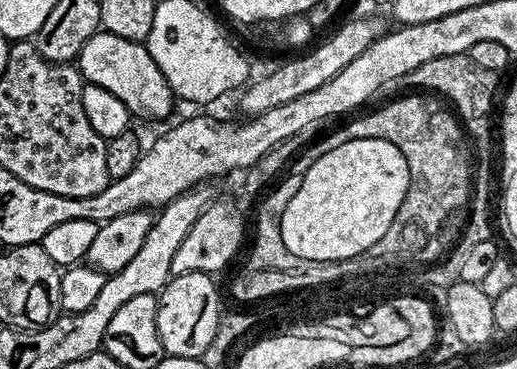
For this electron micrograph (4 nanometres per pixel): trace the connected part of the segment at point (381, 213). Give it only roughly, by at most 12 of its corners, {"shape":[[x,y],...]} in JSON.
{"shape":[[349,140],[305,172],[281,216],[293,256],[344,262],[397,216],[409,164]]}

